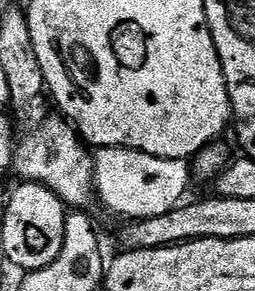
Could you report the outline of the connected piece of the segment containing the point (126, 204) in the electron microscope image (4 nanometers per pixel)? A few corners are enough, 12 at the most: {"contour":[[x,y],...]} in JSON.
{"contour":[[136,149],[94,153],[94,193],[132,221],[166,215],[194,178],[188,161]]}

